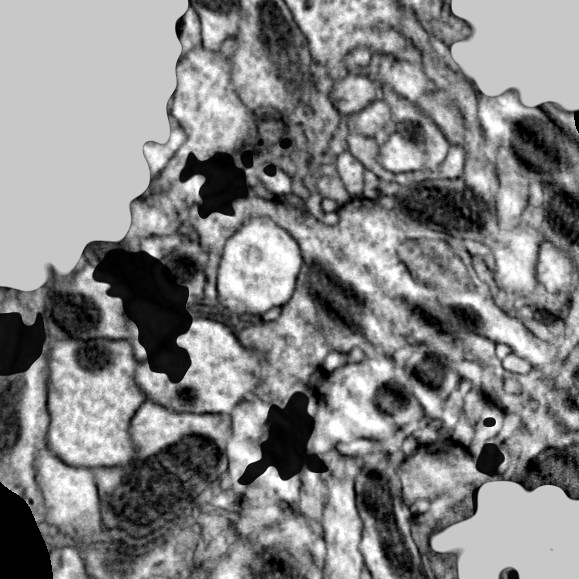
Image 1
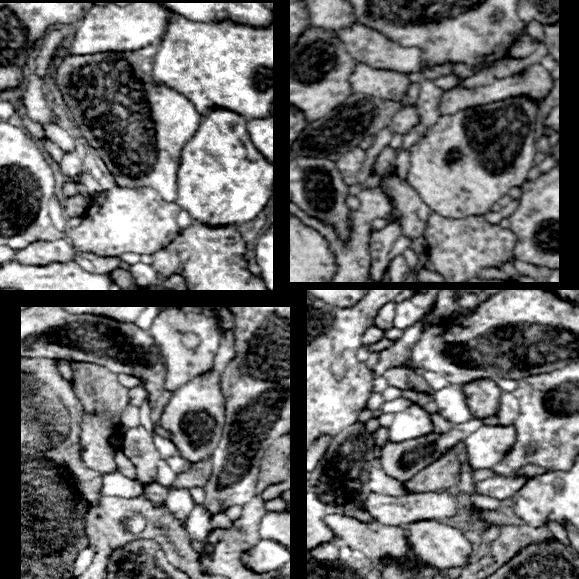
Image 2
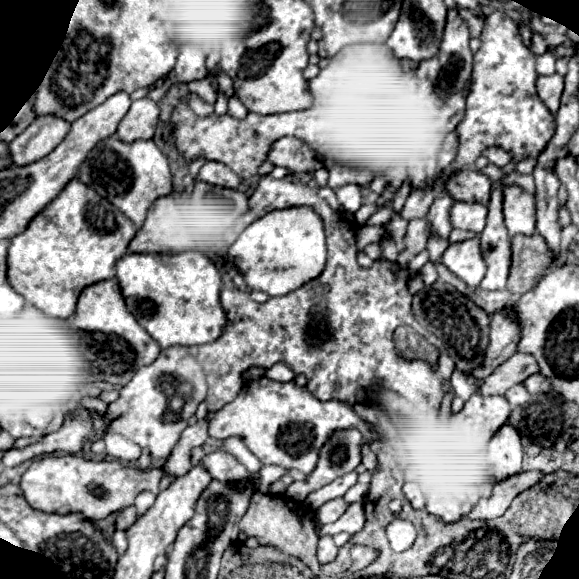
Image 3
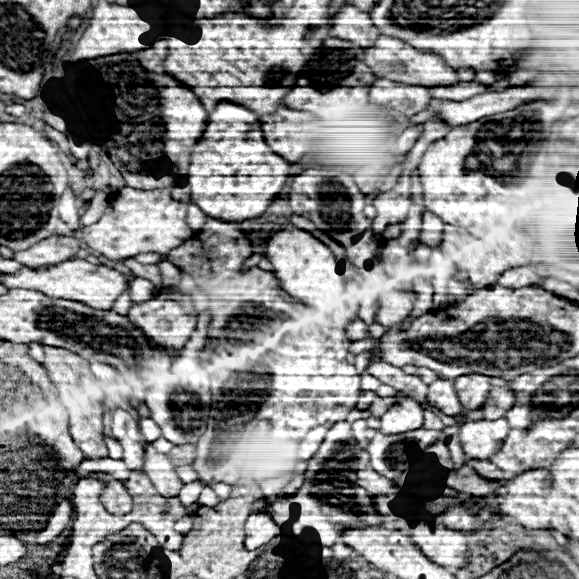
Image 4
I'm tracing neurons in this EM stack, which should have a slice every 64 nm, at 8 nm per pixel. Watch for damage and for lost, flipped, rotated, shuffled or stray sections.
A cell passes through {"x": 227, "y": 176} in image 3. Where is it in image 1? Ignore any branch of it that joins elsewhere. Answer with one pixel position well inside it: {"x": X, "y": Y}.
{"x": 154, "y": 248}

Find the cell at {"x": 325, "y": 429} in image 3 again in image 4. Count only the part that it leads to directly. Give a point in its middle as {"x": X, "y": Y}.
{"x": 168, "y": 320}

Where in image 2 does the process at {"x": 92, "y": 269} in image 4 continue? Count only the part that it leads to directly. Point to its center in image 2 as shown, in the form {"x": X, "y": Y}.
{"x": 69, "y": 283}

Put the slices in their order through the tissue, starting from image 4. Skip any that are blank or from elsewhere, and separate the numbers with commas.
4, 2, 1, 3

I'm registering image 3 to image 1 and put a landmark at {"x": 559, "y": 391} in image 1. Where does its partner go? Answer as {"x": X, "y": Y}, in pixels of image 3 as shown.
{"x": 429, "y": 541}

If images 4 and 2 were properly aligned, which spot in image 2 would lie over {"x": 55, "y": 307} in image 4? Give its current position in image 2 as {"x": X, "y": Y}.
{"x": 82, "y": 322}

